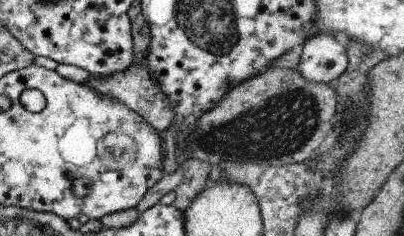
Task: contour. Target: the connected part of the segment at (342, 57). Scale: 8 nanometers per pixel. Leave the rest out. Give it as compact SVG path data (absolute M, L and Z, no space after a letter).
M331 32L311 34L301 47L297 72L307 82L327 84L346 68L348 60L344 45Z

